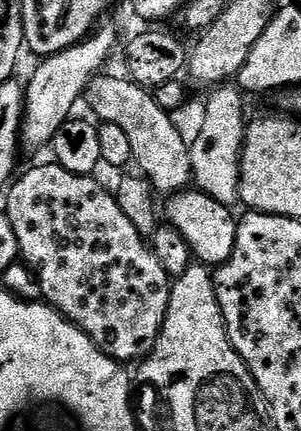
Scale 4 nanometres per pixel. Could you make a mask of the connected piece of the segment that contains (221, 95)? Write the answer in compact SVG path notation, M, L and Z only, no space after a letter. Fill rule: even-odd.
M219 86L207 100L207 109L203 112L203 125L199 128L195 140L190 141L191 174L193 184L198 191L209 198L231 206L239 200L239 160L243 156L243 120L244 93L235 86Z

